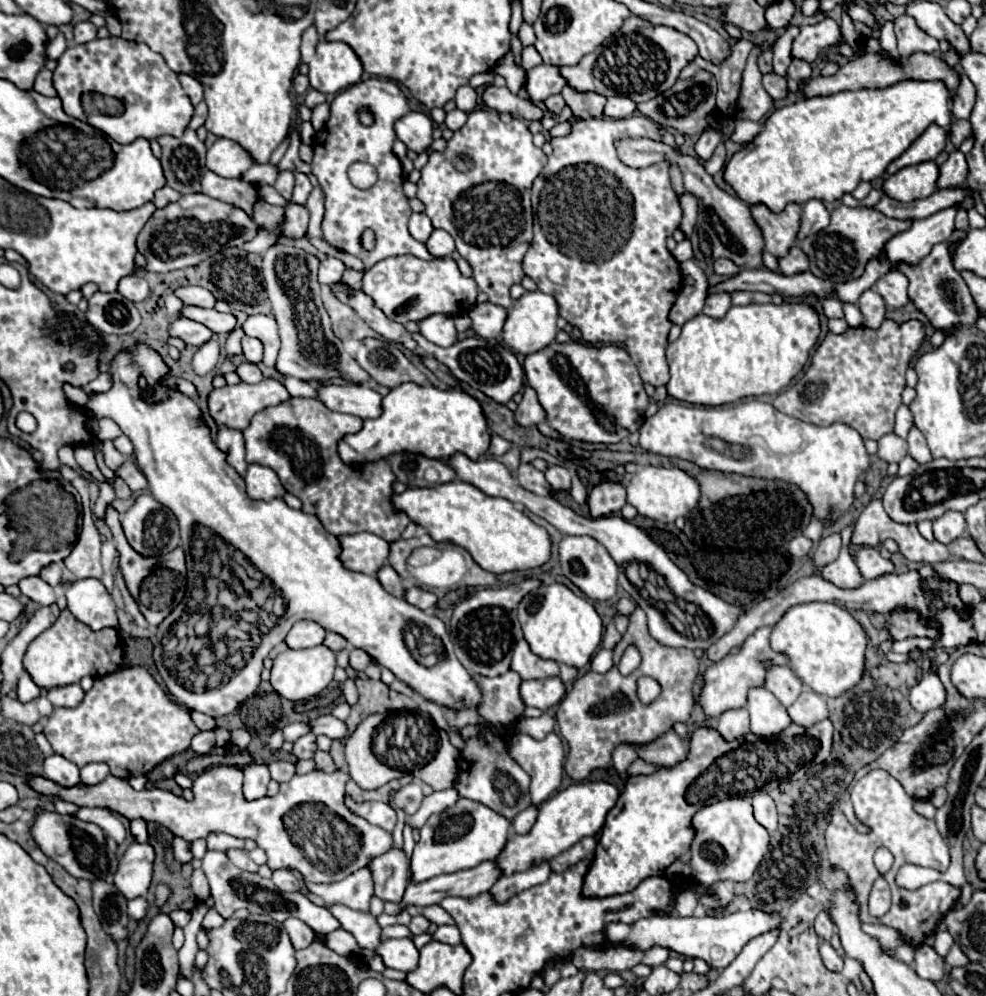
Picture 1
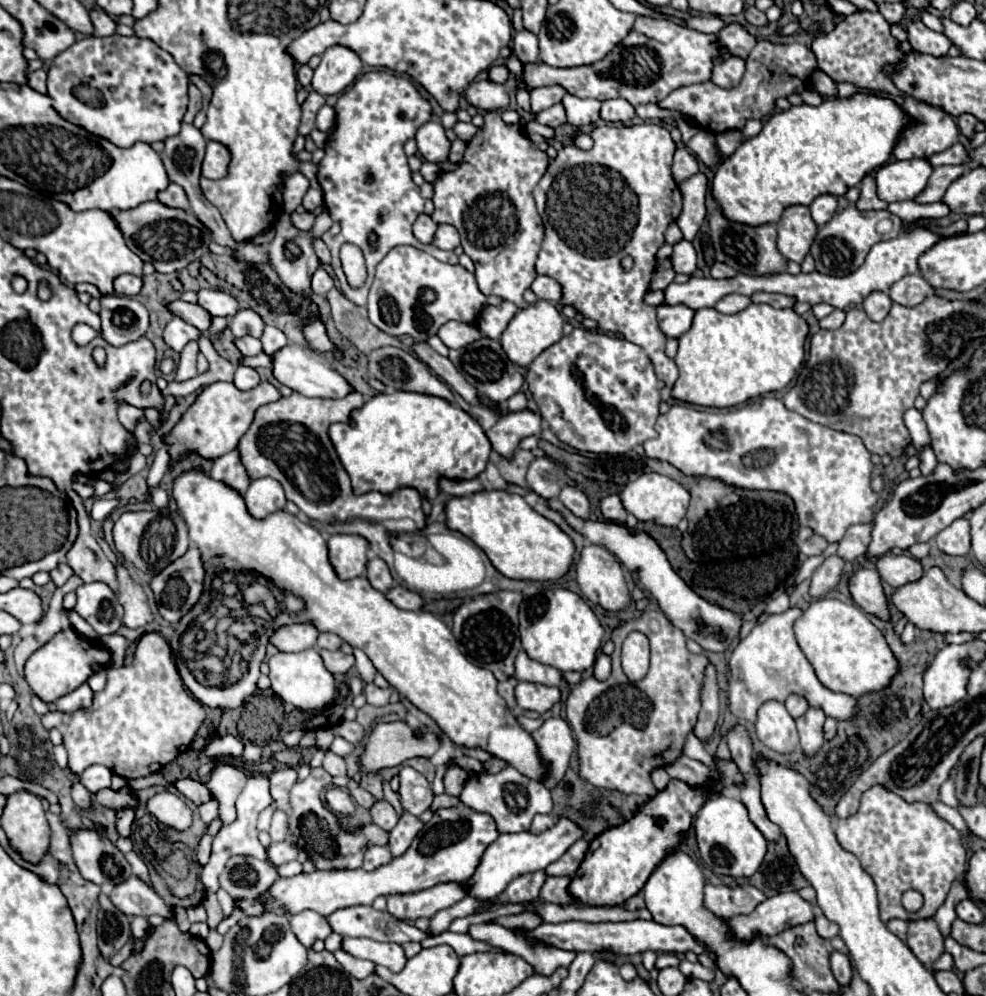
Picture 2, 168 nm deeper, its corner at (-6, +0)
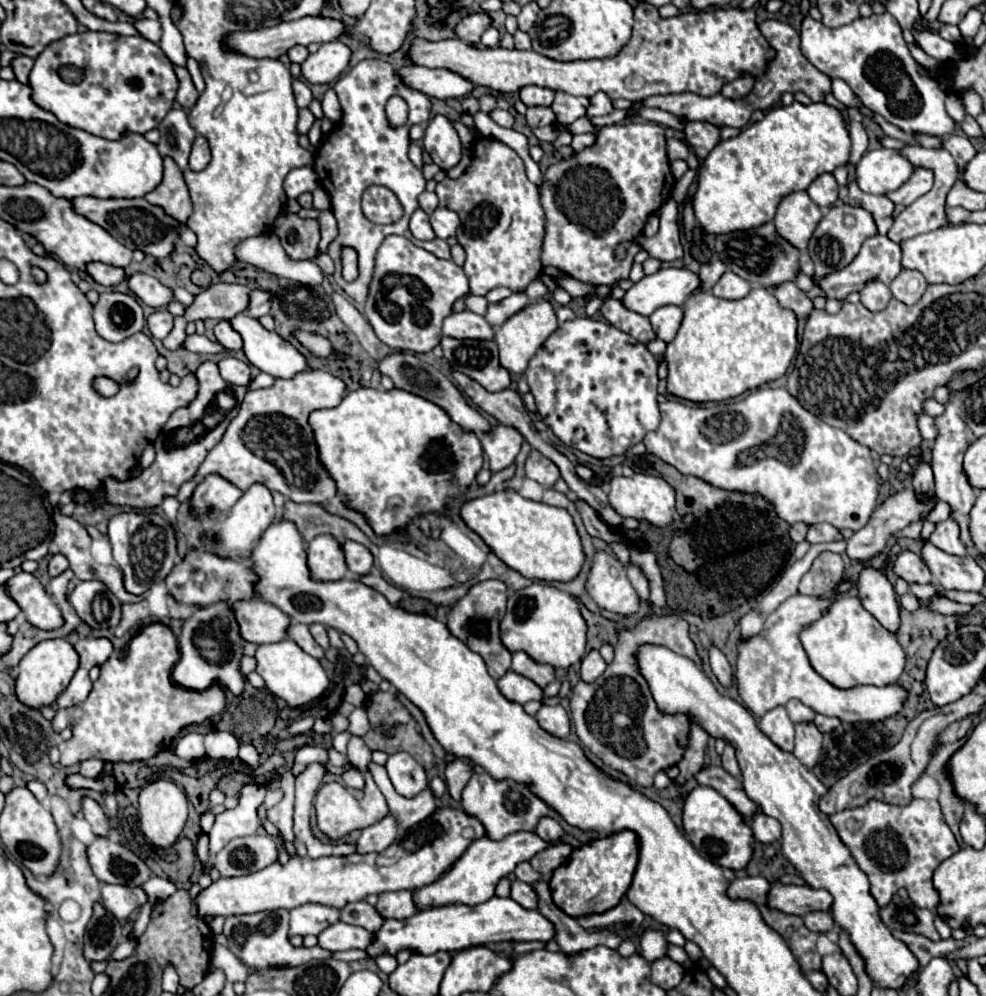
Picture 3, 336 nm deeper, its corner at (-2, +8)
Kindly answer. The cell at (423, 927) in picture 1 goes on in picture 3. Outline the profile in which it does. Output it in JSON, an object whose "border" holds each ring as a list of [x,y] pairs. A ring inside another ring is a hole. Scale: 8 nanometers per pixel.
{"border":[[[357,901],[357,903],[347,903],[341,909],[341,921],[349,923],[349,925],[359,925],[359,927],[375,933],[381,927],[383,917],[367,901]]]}

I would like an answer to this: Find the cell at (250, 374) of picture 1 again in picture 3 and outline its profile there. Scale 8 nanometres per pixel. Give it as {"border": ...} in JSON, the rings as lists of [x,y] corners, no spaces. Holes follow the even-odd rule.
{"border":[[[225,357],[219,363],[221,369],[221,377],[233,385],[247,385],[251,381],[251,373],[249,373],[249,365],[235,359],[235,357]]]}

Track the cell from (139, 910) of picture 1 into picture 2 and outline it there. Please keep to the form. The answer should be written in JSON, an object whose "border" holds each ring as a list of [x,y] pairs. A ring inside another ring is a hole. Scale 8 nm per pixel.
{"border":[[[131,917],[131,931],[133,931],[133,937],[139,939],[139,937],[145,937],[149,933],[149,921],[145,917]]]}

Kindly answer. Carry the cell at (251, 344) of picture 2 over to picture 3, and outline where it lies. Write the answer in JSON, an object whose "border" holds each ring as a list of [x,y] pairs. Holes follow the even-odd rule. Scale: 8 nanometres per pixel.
{"border":[[[219,321],[213,331],[215,331],[217,341],[219,341],[225,349],[229,349],[229,351],[239,351],[239,349],[243,347],[243,341],[241,341],[239,333],[235,333],[227,321]]]}

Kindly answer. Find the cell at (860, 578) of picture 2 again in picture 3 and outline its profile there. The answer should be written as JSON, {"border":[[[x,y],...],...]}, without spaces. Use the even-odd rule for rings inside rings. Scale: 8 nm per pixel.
{"border":[[[865,567],[857,581],[859,597],[863,601],[863,607],[891,633],[897,633],[897,627],[901,623],[899,619],[899,603],[893,585],[887,581],[887,577],[873,569]]]}

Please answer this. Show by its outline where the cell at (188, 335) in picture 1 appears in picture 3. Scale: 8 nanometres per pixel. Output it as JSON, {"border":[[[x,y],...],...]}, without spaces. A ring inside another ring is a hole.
{"border":[[[167,309],[155,311],[155,313],[147,319],[147,327],[149,327],[149,331],[151,331],[153,337],[163,339],[163,337],[167,337],[167,333],[169,333],[171,327],[173,327],[173,315],[171,315]]]}

